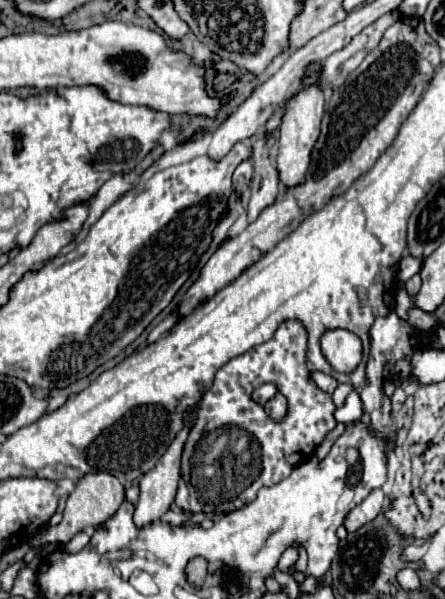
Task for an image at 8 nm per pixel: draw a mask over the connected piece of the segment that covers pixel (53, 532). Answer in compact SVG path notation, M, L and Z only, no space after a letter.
M110 473L84 475L84 479L76 483L76 489L72 491L72 495L66 501L64 519L56 527L50 527L46 533L38 535L30 545L38 547L44 541L46 543L68 543L76 533L80 533L80 531L84 531L88 527L96 527L96 525L106 523L118 511L118 507L122 505L124 499L126 499L124 497L124 487L114 475L110 475Z

